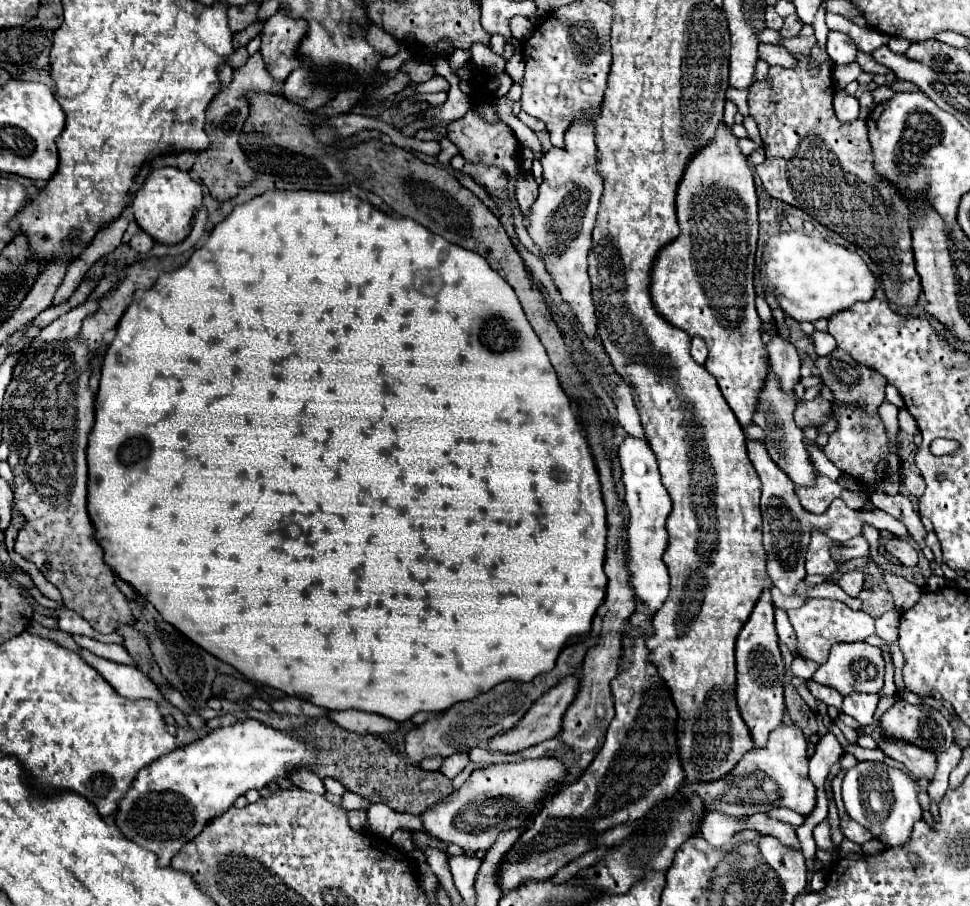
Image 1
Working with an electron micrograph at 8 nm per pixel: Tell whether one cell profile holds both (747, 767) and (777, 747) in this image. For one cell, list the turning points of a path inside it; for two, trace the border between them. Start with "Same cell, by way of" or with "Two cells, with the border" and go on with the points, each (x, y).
Same cell, by way of (748, 766), (762, 758)

